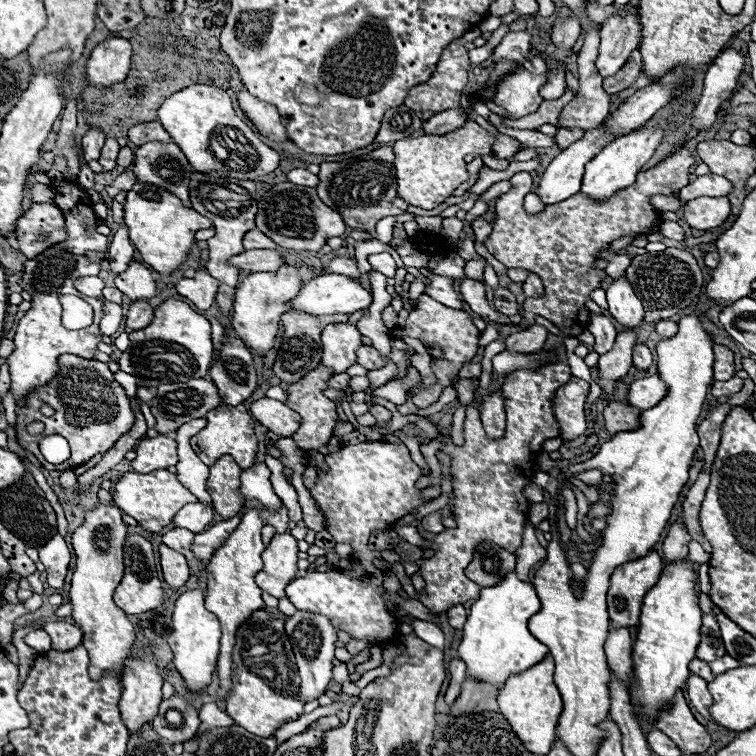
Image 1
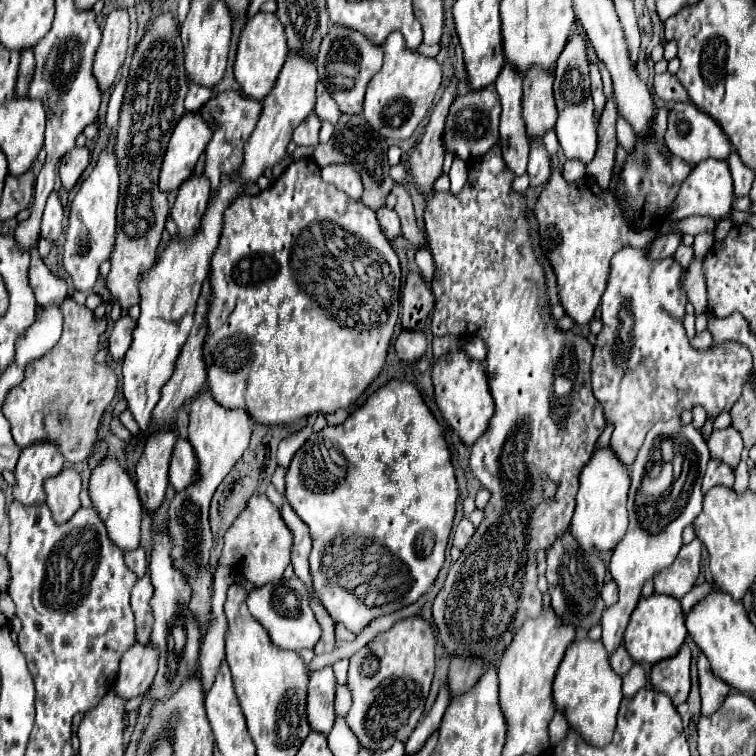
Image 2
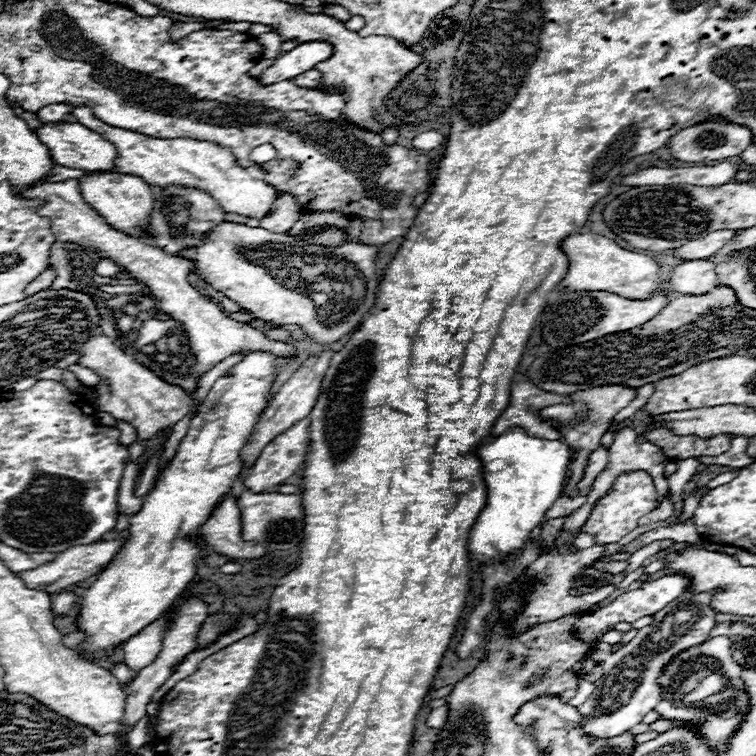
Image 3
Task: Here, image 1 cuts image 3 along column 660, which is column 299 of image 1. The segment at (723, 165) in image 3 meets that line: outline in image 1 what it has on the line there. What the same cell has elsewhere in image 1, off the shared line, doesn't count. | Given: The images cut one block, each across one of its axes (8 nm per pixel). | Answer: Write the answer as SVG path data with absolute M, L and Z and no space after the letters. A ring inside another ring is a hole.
M294 168L294 170L290 170L290 172L288 172L288 180L290 180L292 184L312 186L312 188L316 188L316 184L318 184L318 176L312 174L312 172L308 172L306 168Z

